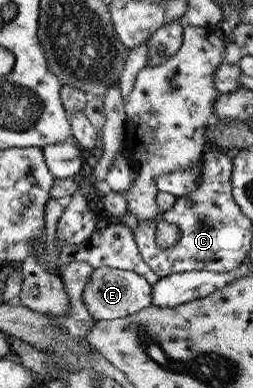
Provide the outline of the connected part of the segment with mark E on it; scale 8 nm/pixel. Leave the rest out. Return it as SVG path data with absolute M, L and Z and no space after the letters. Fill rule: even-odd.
M94 268L83 291L83 302L96 321L112 320L151 306L151 284L130 270Z

